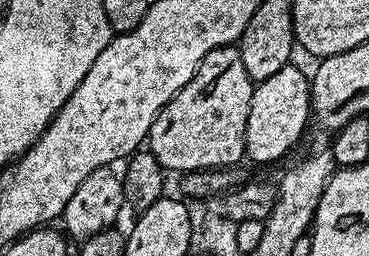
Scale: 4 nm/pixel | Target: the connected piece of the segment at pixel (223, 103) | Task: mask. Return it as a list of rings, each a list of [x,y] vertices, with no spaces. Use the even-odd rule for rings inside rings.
[[[235,44],[210,50],[202,59],[200,70],[193,75],[190,83],[186,83],[186,87],[179,89],[174,99],[170,99],[170,103],[166,103],[162,111],[158,111],[148,132],[147,152],[152,153],[154,159],[158,159],[158,163],[164,170],[172,172],[173,169],[176,175],[199,169],[239,166],[241,164],[239,161],[243,162],[246,157],[244,136],[246,135],[246,119],[250,115],[253,88],[254,82],[250,79],[250,75],[246,75],[246,66],[243,65],[242,55]]]

